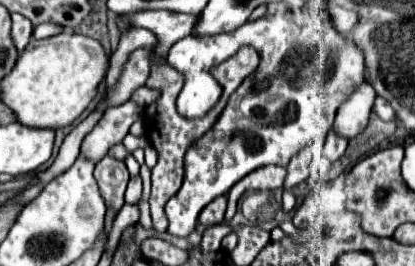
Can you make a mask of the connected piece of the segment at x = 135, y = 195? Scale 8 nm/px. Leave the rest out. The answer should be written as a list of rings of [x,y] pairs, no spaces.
[[[131,177],[125,191],[125,203],[137,203],[141,199],[141,177]]]

